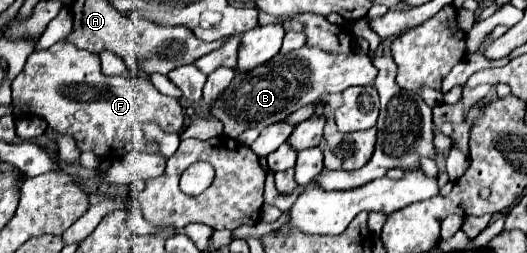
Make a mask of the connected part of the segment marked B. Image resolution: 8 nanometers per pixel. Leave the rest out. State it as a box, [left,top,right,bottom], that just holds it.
[212,48,378,138]

